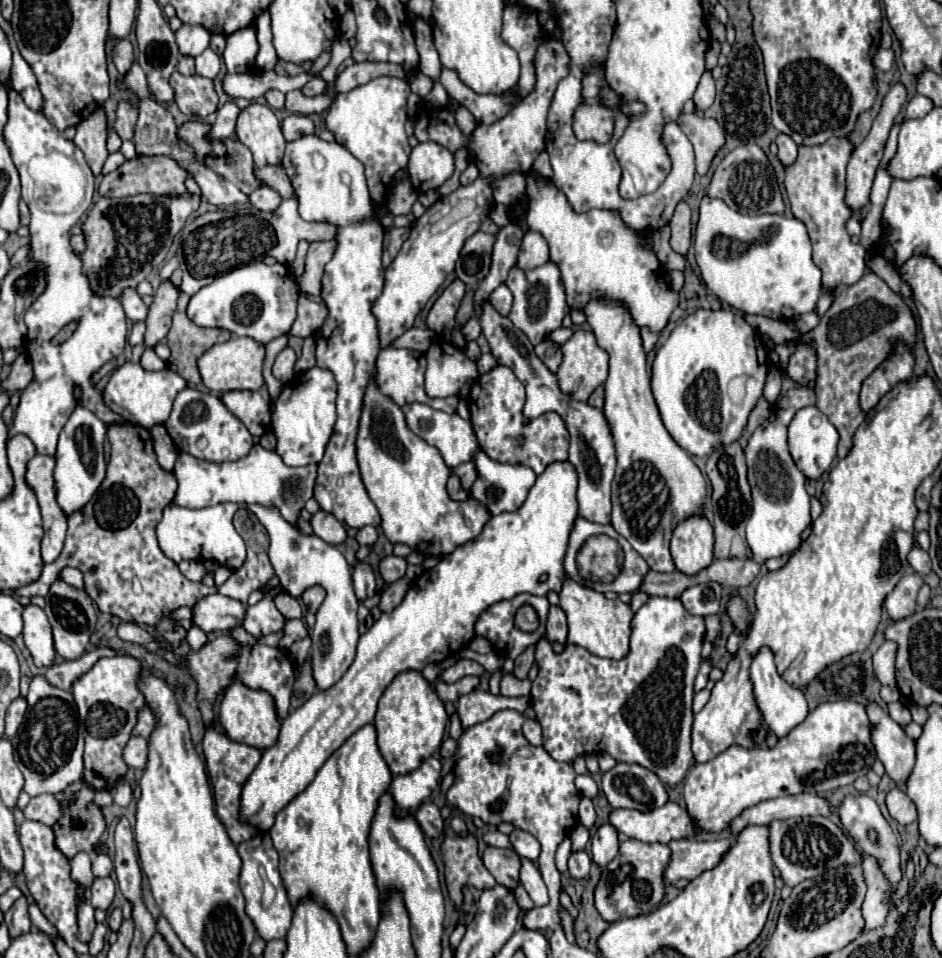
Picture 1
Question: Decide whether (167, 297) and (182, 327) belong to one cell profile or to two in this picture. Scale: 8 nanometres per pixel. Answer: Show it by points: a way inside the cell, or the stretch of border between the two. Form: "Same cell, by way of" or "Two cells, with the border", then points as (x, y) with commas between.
Two cells, with the border (165, 341), (166, 336), (170, 331), (172, 325), (172, 318), (176, 313), (178, 298), (180, 297), (181, 293)

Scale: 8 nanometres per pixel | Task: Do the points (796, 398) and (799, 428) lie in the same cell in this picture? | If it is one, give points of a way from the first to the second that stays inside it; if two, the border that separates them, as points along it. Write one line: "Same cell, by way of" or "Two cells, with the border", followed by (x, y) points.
Two cells, with the border (807, 479), (804, 473), (796, 466), (790, 454), (787, 433), (790, 422), (802, 408), (816, 405)

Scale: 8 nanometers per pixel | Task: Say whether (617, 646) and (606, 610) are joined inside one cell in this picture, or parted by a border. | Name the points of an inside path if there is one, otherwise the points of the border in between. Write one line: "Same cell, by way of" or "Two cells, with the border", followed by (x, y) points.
Same cell, by way of (603, 635)

